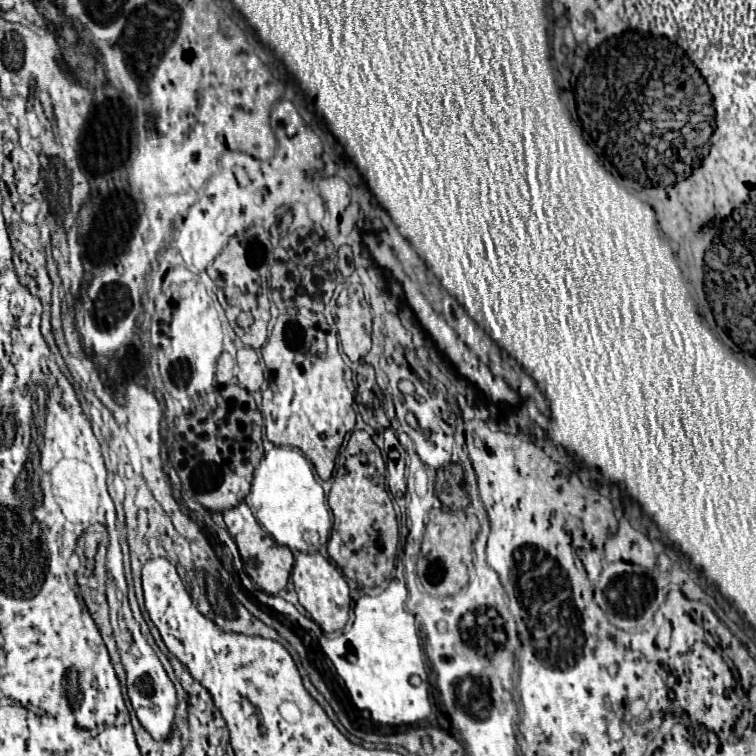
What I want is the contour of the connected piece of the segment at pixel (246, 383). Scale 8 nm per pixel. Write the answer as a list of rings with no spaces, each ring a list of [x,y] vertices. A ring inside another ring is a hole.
[[[244,347],[240,353],[238,353],[238,381],[244,389],[248,389],[248,393],[256,393],[264,381],[262,377],[262,367],[258,365],[258,357],[254,353],[254,349],[248,349]]]

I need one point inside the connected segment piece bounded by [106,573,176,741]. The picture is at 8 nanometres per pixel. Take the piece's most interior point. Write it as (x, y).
(153, 696)

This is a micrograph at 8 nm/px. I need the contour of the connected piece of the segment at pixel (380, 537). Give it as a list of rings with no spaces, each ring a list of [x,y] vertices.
[[[354,431],[346,449],[338,455],[338,469],[328,493],[334,513],[334,529],[328,541],[328,555],[342,573],[364,587],[382,585],[394,571],[398,547],[398,521],[384,481],[386,465],[366,431]]]

